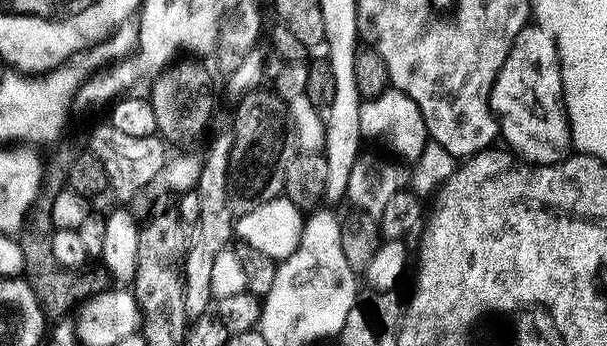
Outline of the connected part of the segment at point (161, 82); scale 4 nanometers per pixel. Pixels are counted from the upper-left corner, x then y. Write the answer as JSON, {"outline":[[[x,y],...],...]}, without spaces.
{"outline":[[[200,61],[181,62],[170,65],[152,79],[156,133],[166,143],[174,142],[177,146],[185,146],[193,142],[209,126],[209,117],[213,114],[213,82],[209,74],[200,66]]]}

